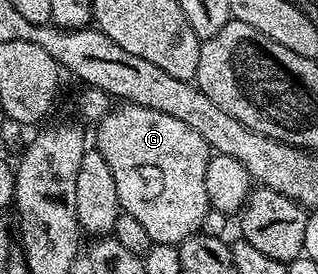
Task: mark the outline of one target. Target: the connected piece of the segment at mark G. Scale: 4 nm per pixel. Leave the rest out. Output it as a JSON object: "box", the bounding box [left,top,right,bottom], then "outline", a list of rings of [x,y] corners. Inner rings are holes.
{"box":[94,103,213,246],"outline":[[[124,103],[122,106],[115,107],[112,107],[107,115],[98,121],[96,128],[99,129],[95,132],[94,147],[103,155],[105,162],[109,162],[109,170],[113,170],[113,182],[117,182],[117,198],[119,199],[120,209],[124,213],[132,215],[138,222],[141,222],[141,225],[145,226],[145,231],[149,234],[152,244],[174,244],[178,246],[202,229],[205,214],[211,207],[211,199],[205,190],[205,170],[211,161],[213,149],[211,145],[205,142],[205,138],[201,138],[201,134],[197,134],[197,130],[185,126],[185,122],[181,122],[169,114],[161,114],[157,110],[149,110],[136,104]]]}

